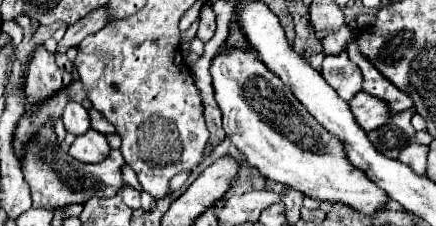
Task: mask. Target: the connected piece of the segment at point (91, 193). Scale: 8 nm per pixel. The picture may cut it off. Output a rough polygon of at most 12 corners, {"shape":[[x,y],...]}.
{"shape":[[51,121],[21,157],[33,207],[111,197],[123,187],[119,149],[95,165],[59,147]]}

